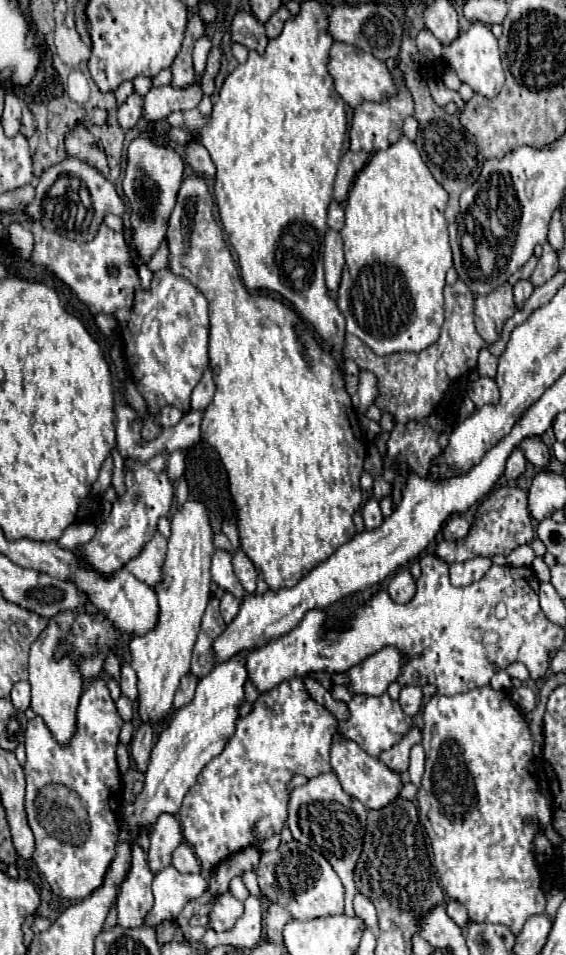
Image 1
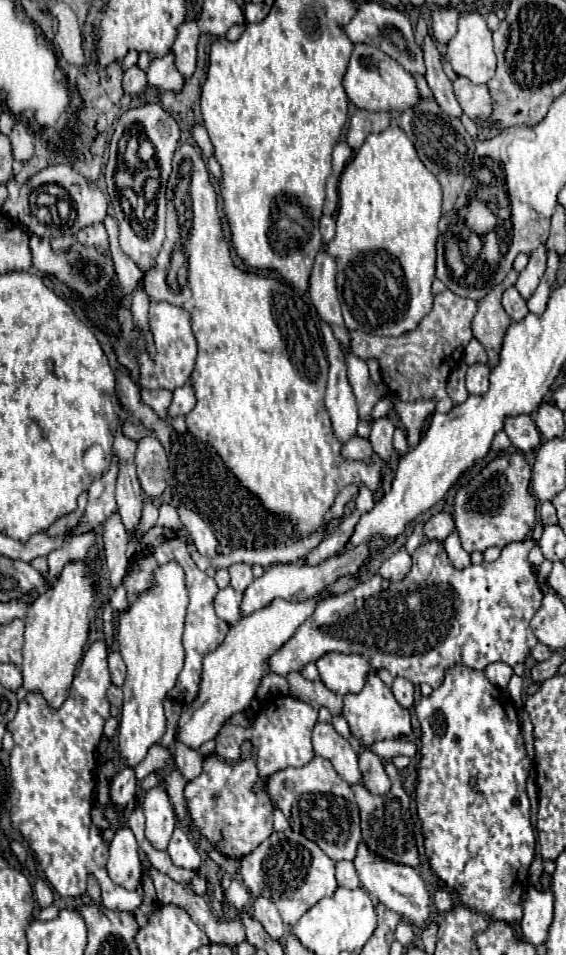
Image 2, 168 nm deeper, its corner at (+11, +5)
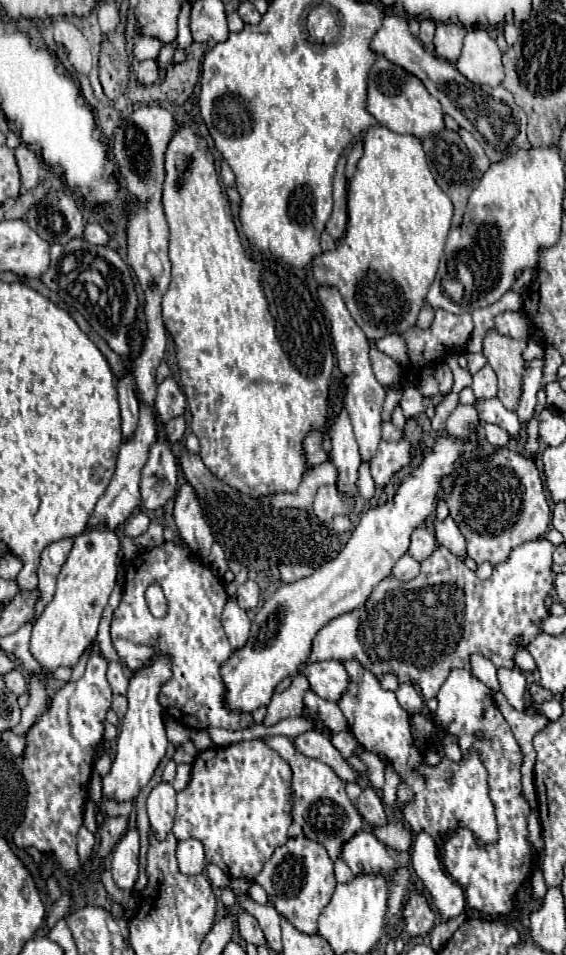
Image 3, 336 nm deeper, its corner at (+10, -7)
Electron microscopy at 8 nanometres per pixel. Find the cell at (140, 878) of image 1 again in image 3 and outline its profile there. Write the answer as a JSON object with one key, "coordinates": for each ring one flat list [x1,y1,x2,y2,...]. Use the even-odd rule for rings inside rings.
{"coordinates":[[129,828,113,848,111,874,121,890,131,890,137,882,139,868,139,832]]}

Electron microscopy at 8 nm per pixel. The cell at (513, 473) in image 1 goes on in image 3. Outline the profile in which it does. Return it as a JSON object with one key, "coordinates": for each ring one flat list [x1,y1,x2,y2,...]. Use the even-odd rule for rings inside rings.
{"coordinates":[[485,424,483,432,485,432,487,442,493,444,495,448,503,448,509,442,509,434,501,426,497,426,497,424]]}

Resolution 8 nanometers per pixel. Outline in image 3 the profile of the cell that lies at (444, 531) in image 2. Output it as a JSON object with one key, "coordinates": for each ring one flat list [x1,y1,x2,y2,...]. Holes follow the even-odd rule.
{"coordinates":[[419,526,415,528,415,532,411,534,411,546,409,546,409,554,417,560,417,562,423,562,433,550,435,550,435,536,429,528,425,526]]}

